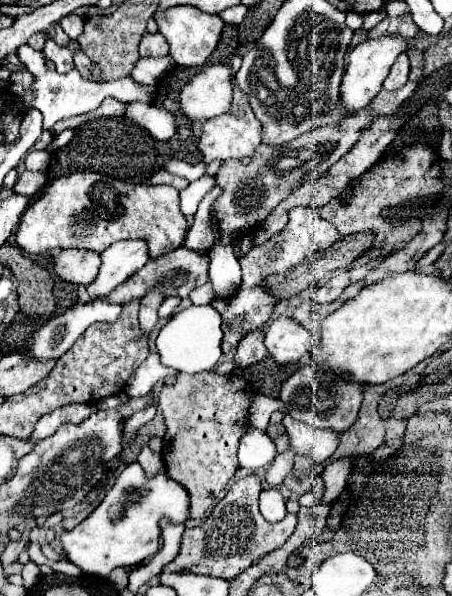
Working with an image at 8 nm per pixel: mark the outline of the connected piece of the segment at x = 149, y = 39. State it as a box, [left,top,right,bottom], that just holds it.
[140,33,168,57]

